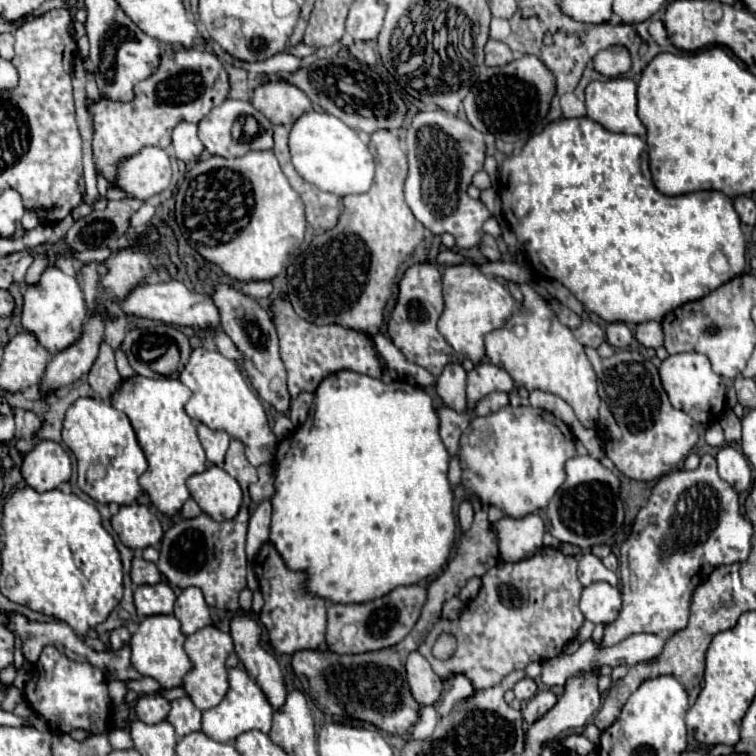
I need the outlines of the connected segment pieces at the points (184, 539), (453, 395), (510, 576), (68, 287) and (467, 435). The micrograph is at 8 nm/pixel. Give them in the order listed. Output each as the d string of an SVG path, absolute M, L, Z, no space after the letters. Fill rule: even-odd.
M242 508L236 518L226 522L214 522L208 514L180 520L164 534L156 566L172 586L198 586L204 592L208 606L238 612L238 594L246 588L246 530L246 508Z
M446 364L436 382L436 392L446 406L462 412L466 408L466 372L460 364Z
M542 548L542 552L536 552L530 560L490 568L490 572L482 576L482 588L478 596L466 604L460 618L454 622L438 620L438 624L434 624L418 652L424 658L428 658L428 662L440 678L448 678L460 672L472 682L476 690L496 686L506 674L526 668L530 662L544 662L558 656L564 650L564 646L572 638L576 638L580 626L584 624L584 616L578 608L578 600L584 586L576 576L576 568L576 558L562 554L558 548ZM440 634L452 634L456 638L456 652L446 660L438 660L432 656L432 646Z
M48 268L36 286L26 288L22 326L26 332L34 332L34 336L38 336L38 344L42 344L50 354L56 354L76 344L82 336L84 322L86 302L76 276L68 276L58 268Z
M506 406L490 416L474 418L460 438L460 466L462 466L462 486L470 490L482 504L492 504L502 508L506 516L522 518L526 514L546 508L556 490L566 480L564 462L576 456L574 436L568 426L558 420L552 412L532 406Z

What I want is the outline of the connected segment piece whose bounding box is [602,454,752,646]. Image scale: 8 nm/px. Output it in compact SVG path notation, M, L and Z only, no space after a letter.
M710 454L700 458L696 470L674 470L664 476L652 490L648 504L636 514L632 532L620 548L622 578L622 610L614 622L606 626L602 644L612 646L634 632L652 632L668 640L674 632L686 628L690 616L692 592L710 576L716 566L734 564L748 558L752 546L752 526L740 514L736 490L716 472L716 460Z

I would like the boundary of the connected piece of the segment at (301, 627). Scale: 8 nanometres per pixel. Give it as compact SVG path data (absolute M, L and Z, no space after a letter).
M266 542L260 548L254 560L254 572L260 584L260 592L264 596L260 624L268 632L270 646L280 654L294 654L298 650L318 648L324 642L324 634L326 634L326 602L306 592L304 588L306 574L288 570L284 560L270 542Z

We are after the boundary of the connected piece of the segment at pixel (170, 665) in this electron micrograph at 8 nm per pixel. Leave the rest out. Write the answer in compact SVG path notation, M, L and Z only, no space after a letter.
M168 614L168 616L146 616L140 622L136 634L132 634L130 650L132 650L132 656L130 656L132 666L142 676L156 678L164 688L180 686L184 674L192 668L192 662L184 652L184 634L180 632L180 622L172 614Z

